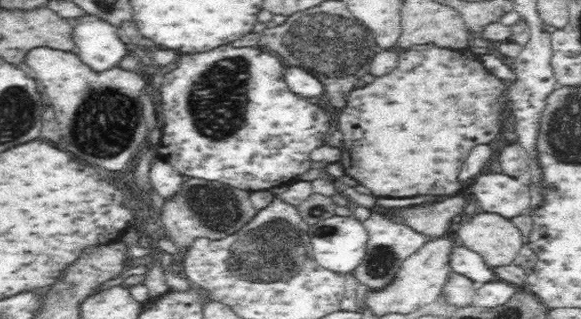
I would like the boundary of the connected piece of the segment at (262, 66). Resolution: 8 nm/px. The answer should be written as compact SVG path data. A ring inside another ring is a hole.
M230 45L216 47L210 52L202 52L200 54L180 54L180 58L176 58L176 68L171 72L165 73L162 78L162 114L164 114L164 124L162 128L161 141L157 146L157 154L163 161L168 162L181 176L190 178L199 178L207 181L216 181L226 184L226 188L234 188L246 193L258 190L266 190L274 184L285 185L284 182L290 183L295 177L306 174L312 169L314 161L310 160L310 152L314 148L318 148L320 144L327 140L329 126L332 123L329 116L324 114L322 108L313 105L306 98L298 98L296 94L292 94L284 82L284 68L286 64L272 52L262 52L262 50L254 50L254 48L232 48Z

